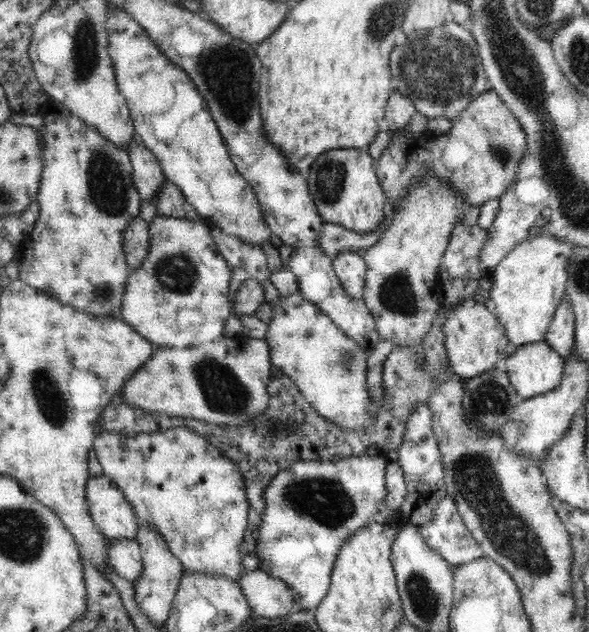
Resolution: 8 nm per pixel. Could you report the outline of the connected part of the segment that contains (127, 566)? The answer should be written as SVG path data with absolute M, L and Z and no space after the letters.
M117 538L109 542L109 563L115 573L133 584L143 570L140 544L136 539Z

